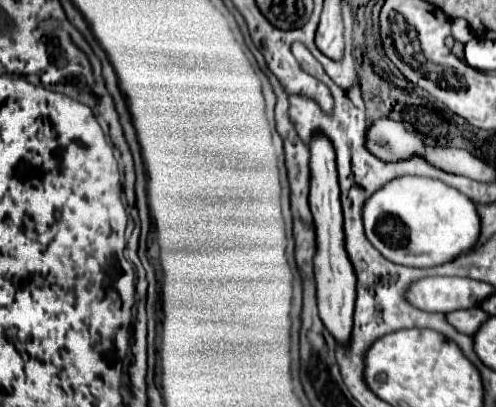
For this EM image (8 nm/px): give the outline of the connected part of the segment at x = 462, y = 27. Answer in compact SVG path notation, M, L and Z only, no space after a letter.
M457 18L457 20L453 20L453 26L451 26L451 34L453 34L453 38L455 40L459 40L459 42L469 42L475 34L471 32L471 28L469 28L469 24L463 20L463 18Z

